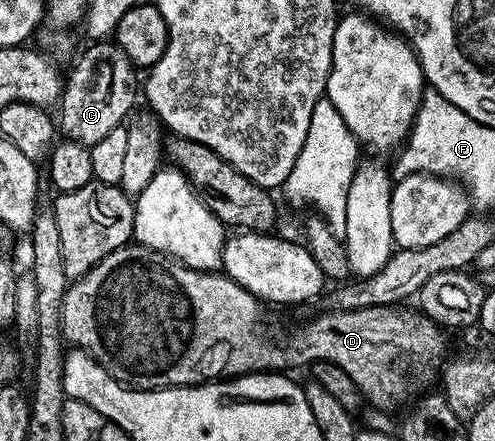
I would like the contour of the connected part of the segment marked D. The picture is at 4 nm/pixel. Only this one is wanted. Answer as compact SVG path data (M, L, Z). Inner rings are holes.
M133 241L130 242L128 245L120 247L119 249L115 249L115 253L107 253L107 257L103 257L103 261L99 261L96 265L91 268L87 274L81 279L72 280L69 284L69 288L65 291L65 296L63 297L63 305L61 306L61 334L63 336L64 342L66 344L72 345L74 348L80 349L82 351L86 351L89 356L92 357L95 361L99 363L99 365L103 365L103 369L107 369L107 373L111 373L115 379L118 379L121 383L125 384L126 387L132 387L134 389L140 389L142 391L157 391L161 387L191 387L194 386L198 382L197 374L201 371L201 362L204 361L205 358L208 357L209 354L212 353L213 350L216 349L220 343L226 343L227 346L233 350L233 367L235 370L234 372L237 373L269 373L269 372L277 372L281 373L284 372L286 369L285 367L301 367L306 363L306 365L312 365L315 363L320 363L322 361L326 363L334 363L335 365L339 365L339 369L343 369L343 373L347 373L347 377L351 377L351 381L355 381L355 385L361 390L362 396L366 400L369 399L374 408L382 408L382 409L392 409L391 407L395 406L397 402L400 401L405 386L408 385L409 379L407 376L404 375L403 372L408 369L409 363L414 363L417 367L422 367L423 370L429 371L433 367L433 363L440 364L442 360L446 358L445 355L445 335L446 332L442 330L438 324L434 323L433 320L427 319L422 317L416 310L413 311L401 311L405 309L398 309L396 306L392 307L368 307L367 309L359 309L358 311L331 311L328 313L321 313L321 316L318 319L313 319L310 323L305 323L302 327L277 327L272 331L271 328L267 327L267 323L269 321L268 317L265 316L266 308L263 306L261 300L257 299L251 293L247 293L247 289L243 289L240 285L235 282L235 280L229 278L228 275L224 273L218 273L217 271L196 271L195 268L189 267L186 263L181 263L178 259L174 259L171 255L164 255L161 251L156 251L155 249L151 249L150 247L142 247L140 243Z

